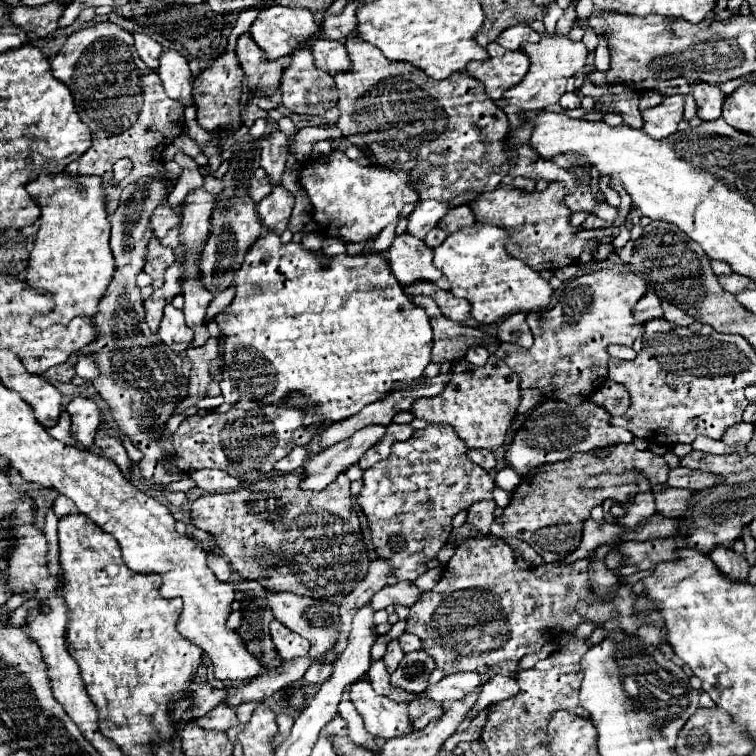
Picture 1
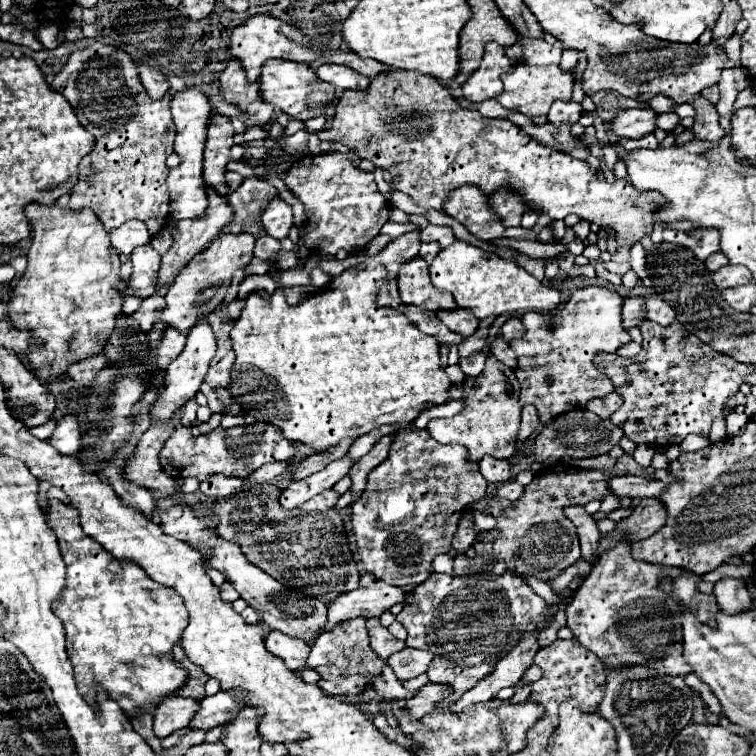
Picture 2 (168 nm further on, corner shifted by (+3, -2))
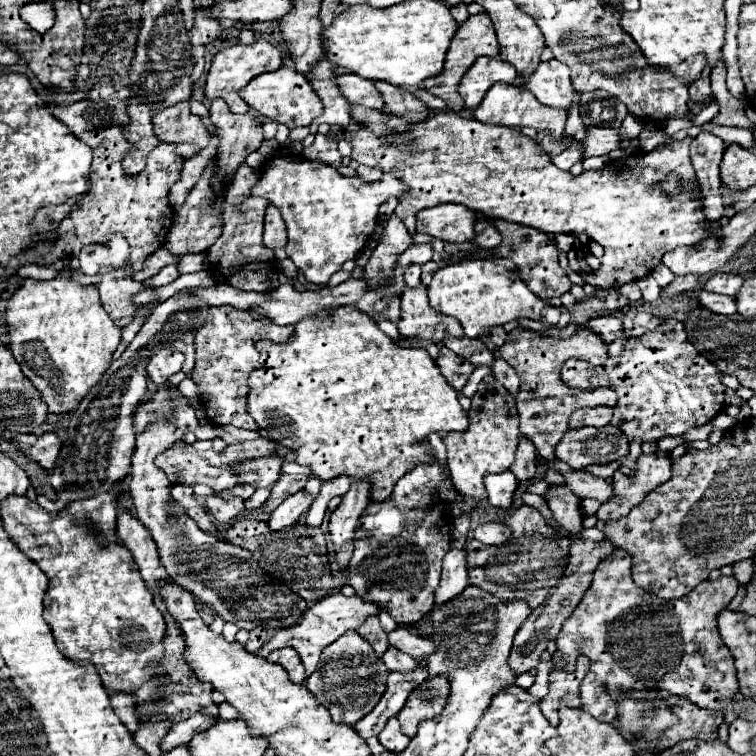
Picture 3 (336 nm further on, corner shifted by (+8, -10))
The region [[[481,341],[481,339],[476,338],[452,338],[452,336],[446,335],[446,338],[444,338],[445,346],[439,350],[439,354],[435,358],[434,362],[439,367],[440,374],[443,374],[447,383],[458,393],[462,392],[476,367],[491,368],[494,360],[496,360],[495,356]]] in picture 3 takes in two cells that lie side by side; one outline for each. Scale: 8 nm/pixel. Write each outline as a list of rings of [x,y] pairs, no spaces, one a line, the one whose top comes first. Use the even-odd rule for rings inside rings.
[[[446,335],[445,347],[452,350],[456,356],[471,362],[473,367],[492,367],[495,356],[488,350],[487,346],[476,338],[452,338]]]
[[[445,346],[439,350],[434,362],[439,367],[440,374],[443,374],[447,383],[458,393],[462,392],[471,373],[476,369],[471,365],[471,362],[464,361],[463,358],[456,356],[452,350]]]

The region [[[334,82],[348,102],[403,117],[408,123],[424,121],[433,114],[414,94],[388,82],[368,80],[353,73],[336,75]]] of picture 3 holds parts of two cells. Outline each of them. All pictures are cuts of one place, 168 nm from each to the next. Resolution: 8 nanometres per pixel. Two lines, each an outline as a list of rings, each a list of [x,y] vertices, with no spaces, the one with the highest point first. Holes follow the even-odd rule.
[[[353,73],[342,74],[334,77],[334,82],[339,88],[340,94],[348,102],[368,106],[376,110],[384,111],[387,107],[379,89],[372,80],[362,78]]]
[[[374,81],[374,83],[387,104],[384,112],[403,117],[408,123],[424,121],[433,114],[427,105],[404,88],[382,81]]]

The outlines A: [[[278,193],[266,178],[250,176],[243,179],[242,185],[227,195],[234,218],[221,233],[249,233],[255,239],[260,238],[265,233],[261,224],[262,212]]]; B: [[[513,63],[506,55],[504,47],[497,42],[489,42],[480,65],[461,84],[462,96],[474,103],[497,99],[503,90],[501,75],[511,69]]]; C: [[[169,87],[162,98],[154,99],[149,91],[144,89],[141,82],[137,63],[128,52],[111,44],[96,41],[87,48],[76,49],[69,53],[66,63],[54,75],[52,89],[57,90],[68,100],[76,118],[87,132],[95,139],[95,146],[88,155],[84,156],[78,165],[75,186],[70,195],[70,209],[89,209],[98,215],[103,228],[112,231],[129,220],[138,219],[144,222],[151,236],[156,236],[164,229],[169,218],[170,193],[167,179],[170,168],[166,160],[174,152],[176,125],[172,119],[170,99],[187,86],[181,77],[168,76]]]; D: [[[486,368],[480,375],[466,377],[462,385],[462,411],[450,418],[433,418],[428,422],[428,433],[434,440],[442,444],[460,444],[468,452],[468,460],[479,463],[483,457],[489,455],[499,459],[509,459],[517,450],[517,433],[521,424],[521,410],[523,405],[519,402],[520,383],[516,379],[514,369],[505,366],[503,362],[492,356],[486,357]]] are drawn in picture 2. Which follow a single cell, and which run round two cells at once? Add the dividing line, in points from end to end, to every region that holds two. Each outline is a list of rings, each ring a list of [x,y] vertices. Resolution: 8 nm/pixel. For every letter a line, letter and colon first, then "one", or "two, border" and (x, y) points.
A: one
B: one
C: one
D: one

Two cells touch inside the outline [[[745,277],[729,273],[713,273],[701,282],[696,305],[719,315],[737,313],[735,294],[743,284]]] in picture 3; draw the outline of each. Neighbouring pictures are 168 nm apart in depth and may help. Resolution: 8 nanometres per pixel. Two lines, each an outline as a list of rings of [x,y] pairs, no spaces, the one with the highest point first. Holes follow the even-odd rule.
[[[713,273],[701,282],[701,288],[707,292],[734,297],[738,294],[745,277],[729,273]]]
[[[699,288],[695,301],[698,307],[714,312],[714,314],[729,316],[737,313],[735,297],[707,292]]]

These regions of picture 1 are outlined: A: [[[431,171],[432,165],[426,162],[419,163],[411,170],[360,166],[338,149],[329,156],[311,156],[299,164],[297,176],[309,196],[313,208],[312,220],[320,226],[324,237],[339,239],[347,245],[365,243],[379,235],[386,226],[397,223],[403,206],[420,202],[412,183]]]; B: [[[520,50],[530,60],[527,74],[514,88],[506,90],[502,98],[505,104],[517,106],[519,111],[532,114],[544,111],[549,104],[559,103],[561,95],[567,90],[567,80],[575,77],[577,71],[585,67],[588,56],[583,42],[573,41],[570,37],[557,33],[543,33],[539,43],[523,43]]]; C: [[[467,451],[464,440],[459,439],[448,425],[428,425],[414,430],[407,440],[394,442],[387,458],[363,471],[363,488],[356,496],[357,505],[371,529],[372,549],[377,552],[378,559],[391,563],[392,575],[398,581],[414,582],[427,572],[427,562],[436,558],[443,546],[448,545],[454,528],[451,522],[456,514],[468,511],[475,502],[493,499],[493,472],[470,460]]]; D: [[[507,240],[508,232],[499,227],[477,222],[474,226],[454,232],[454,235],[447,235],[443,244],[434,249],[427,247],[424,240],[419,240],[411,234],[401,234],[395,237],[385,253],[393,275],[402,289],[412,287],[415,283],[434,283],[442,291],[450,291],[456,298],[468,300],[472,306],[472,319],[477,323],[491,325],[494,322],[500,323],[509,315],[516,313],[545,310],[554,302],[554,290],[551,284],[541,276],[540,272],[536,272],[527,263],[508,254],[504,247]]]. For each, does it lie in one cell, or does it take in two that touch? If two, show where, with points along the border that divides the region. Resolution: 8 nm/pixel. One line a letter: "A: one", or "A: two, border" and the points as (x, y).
A: one
B: one
C: one
D: two, border (434, 249), (432, 263), (446, 278), (450, 290)

